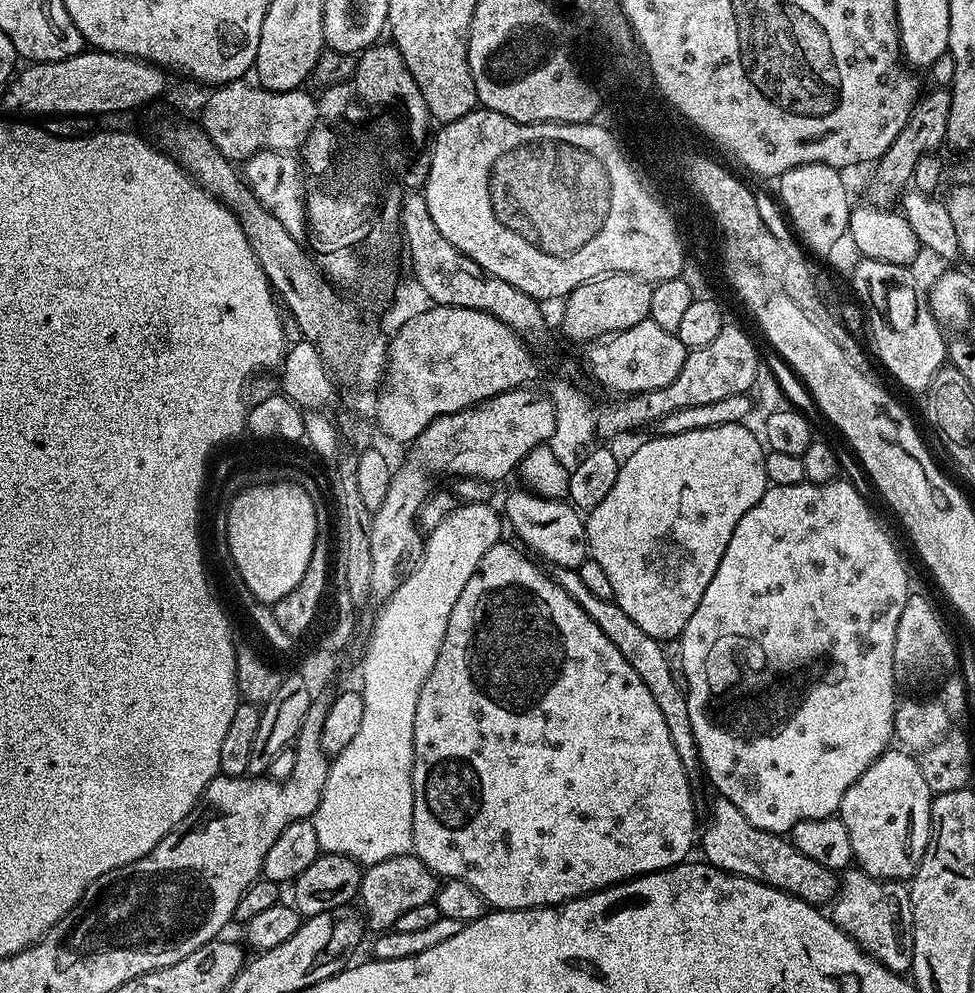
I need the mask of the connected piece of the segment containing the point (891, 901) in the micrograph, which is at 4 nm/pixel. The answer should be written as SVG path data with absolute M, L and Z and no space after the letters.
M852 866L839 877L838 891L831 908L833 922L879 964L901 974L911 969L914 962L914 934L912 894L907 883L879 880Z

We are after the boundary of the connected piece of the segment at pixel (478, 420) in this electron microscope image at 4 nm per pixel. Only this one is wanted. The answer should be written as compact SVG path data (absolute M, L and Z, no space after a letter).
M525 386L522 388L513 388L509 391L506 392L499 392L496 396L491 396L489 400L483 400L481 404L473 404L471 408L463 408L461 412L455 412L454 414L450 414L449 416L439 416L437 420L434 422L430 422L430 426L426 426L426 430L422 430L422 434L418 434L418 438L416 440L413 440L411 445L410 445L410 451L412 453L409 454L408 456L408 461L405 462L404 465L401 466L401 468L397 467L395 471L393 471L392 474L392 481L390 482L390 490L386 492L386 499L385 501L382 502L382 506L380 509L377 510L377 512L372 513L372 529L370 530L370 586L372 587L371 590L371 595L373 597L377 596L377 601L383 602L388 599L389 596L391 596L392 591L394 591L395 588L397 588L401 582L405 578L408 577L412 573L413 570L416 569L416 565L419 564L420 559L424 557L424 542L425 542L425 537L422 535L421 529L417 525L417 516L419 514L419 510L422 507L422 505L427 502L428 497L433 495L434 492L434 486L432 486L432 483L435 482L436 479L439 478L439 476L450 476L449 478L459 478L459 477L468 477L470 479L478 479L478 480L488 480L488 481L493 481L493 482L500 482L500 480L504 480L507 478L508 475L515 473L517 469L519 469L520 464L523 462L523 459L526 458L528 454L532 450L534 450L536 447L540 445L547 445L549 443L549 440L551 436L554 434L554 428L555 428L555 406L553 404L553 401L551 397L548 394L545 394L543 391L540 392L531 392L531 387Z

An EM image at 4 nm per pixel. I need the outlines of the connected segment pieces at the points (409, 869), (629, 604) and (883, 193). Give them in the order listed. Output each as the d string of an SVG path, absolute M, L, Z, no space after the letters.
M415 854L395 856L377 864L367 865L360 878L358 904L364 907L363 919L373 933L389 931L406 910L414 910L414 906L426 906L436 898L438 877L435 872L423 864Z
M719 424L713 428L699 428L698 430L686 430L682 434L670 434L662 436L653 435L653 440L648 440L645 444L640 444L627 457L623 457L618 478L615 479L614 486L606 498L587 513L584 521L584 529L588 535L588 550L590 559L598 562L602 566L602 571L608 576L612 599L633 622L650 638L661 642L675 641L686 630L686 622L690 622L690 614L698 610L698 602L702 602L702 594L706 594L706 586L710 586L710 578L714 578L714 573L718 570L718 562L722 562L722 554L726 554L726 546L730 546L730 534L734 534L734 526L738 526L742 514L754 506L762 498L762 494L770 487L764 457L766 455L765 445L761 437L756 436L744 424Z
M951 91L932 92L923 95L917 101L916 108L912 111L912 117L902 126L898 138L887 148L880 157L876 168L876 192L881 196L881 201L892 202L911 185L914 166L918 166L918 158L935 153L936 147L946 140L946 122L952 105Z

